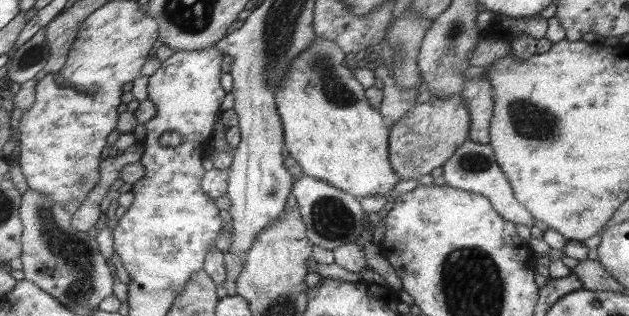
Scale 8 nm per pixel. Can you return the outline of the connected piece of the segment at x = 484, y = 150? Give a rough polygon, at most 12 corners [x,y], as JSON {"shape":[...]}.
{"shape":[[462,143],[442,166],[449,187],[534,225],[490,144]]}

